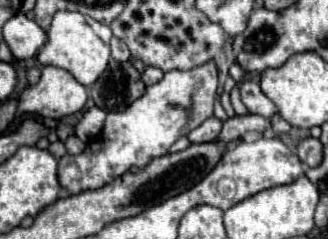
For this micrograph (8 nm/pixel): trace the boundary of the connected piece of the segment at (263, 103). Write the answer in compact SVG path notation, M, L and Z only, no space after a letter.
M244 80L240 86L240 96L250 114L258 114L264 118L272 118L276 114L276 104L260 90L258 80Z

